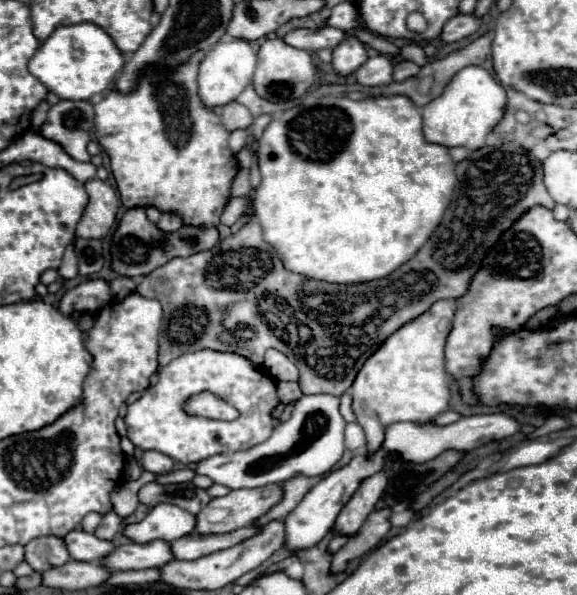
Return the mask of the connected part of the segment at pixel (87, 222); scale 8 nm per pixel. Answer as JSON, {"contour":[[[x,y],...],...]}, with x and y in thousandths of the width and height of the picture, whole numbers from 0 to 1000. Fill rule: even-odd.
{"contour":[[[168,299],[154,303],[147,309],[147,319],[154,326],[154,346],[147,350],[147,360],[133,380],[130,397],[175,403],[185,397],[185,390],[199,376],[206,336],[203,336],[199,319],[185,306],[168,303]]]}

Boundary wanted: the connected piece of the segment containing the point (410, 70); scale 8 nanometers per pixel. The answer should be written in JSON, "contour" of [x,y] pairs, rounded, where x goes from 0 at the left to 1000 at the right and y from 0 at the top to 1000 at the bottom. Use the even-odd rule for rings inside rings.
{"contour":[[[698,101],[698,104],[688,104],[685,108],[685,134],[688,138],[698,138],[698,134],[705,134],[705,131],[712,131],[712,128],[723,128],[726,124],[726,111],[723,108],[716,108],[716,104],[709,104],[709,101]]]}

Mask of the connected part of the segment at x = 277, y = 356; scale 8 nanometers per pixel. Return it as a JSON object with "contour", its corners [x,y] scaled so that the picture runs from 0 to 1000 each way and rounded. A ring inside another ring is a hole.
{"contour":[[[466,585],[459,592],[459,605],[456,605],[456,618],[480,639],[515,639],[518,635],[518,622],[511,618],[511,612],[484,588]]]}

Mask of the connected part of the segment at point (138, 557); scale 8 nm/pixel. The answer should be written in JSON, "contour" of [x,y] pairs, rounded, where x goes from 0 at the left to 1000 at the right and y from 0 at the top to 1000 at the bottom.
{"contour":[[[265,908],[255,914],[227,911],[199,921],[199,928],[179,941],[179,951],[185,951],[189,958],[251,958],[279,955],[296,941],[303,941],[303,934],[296,931],[296,914]]]}

